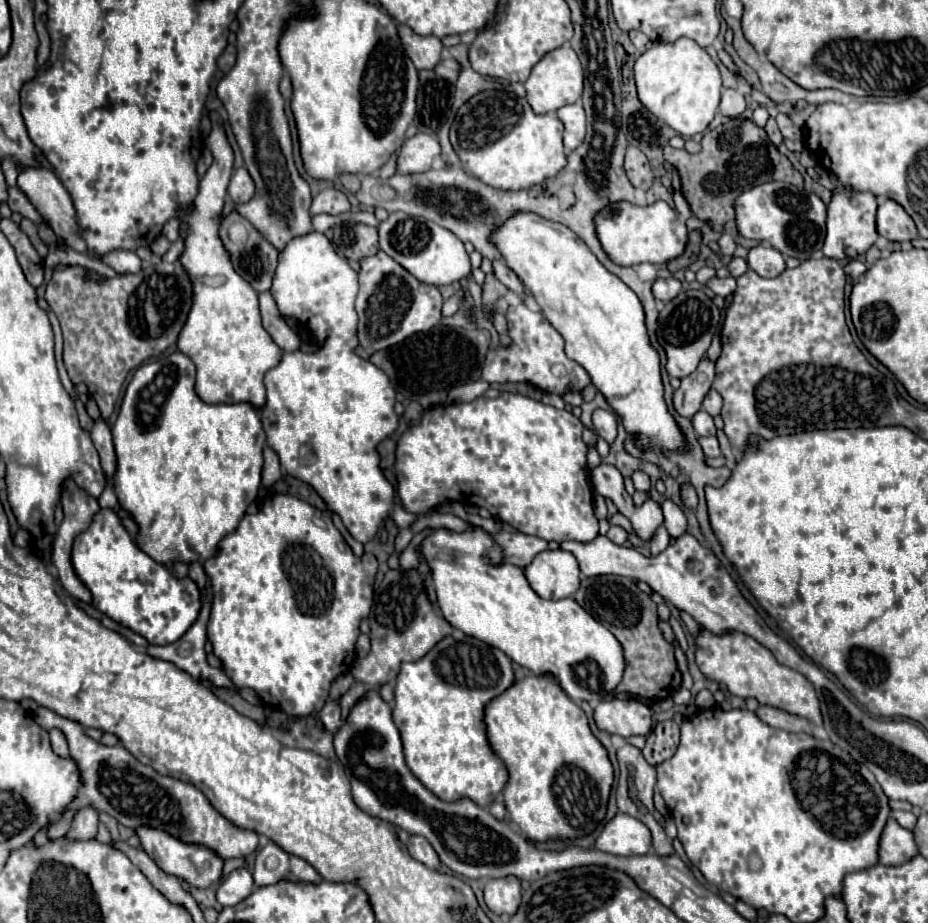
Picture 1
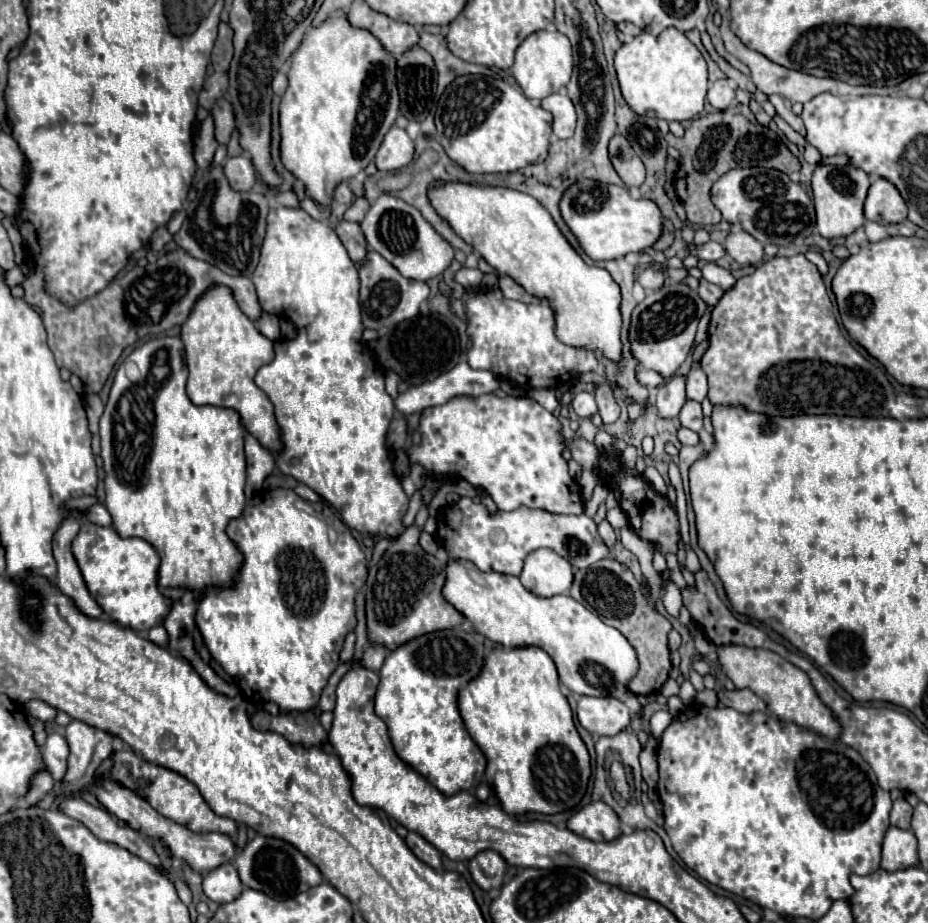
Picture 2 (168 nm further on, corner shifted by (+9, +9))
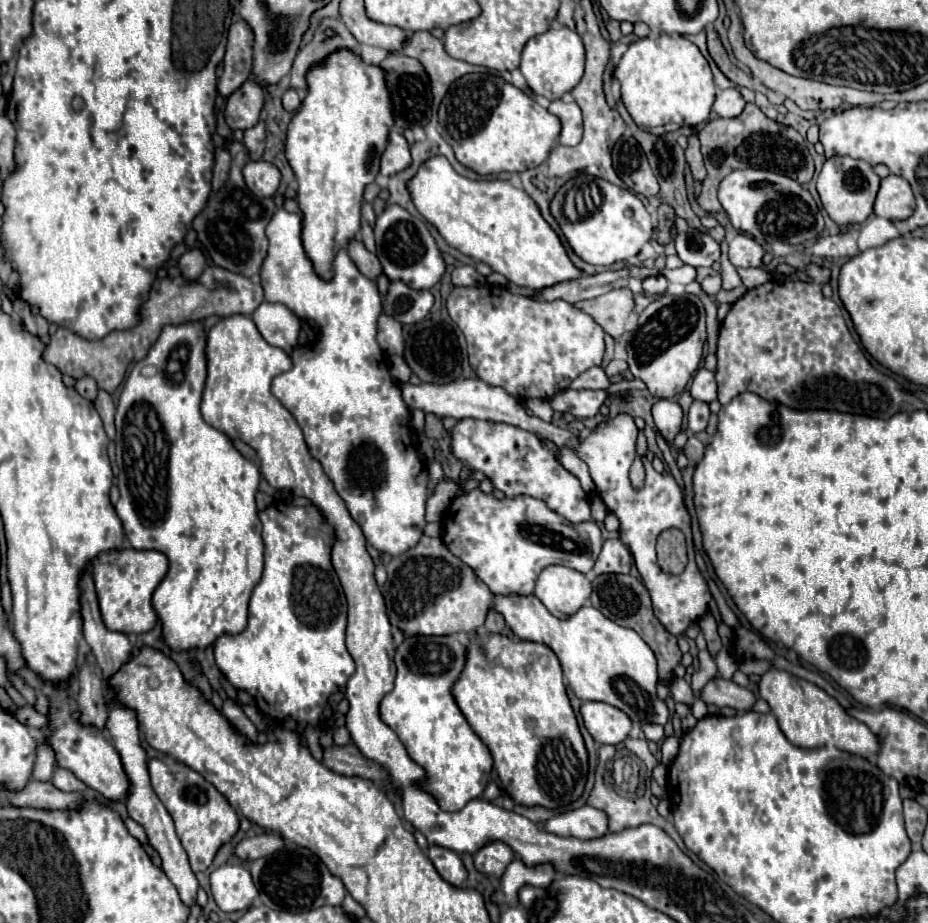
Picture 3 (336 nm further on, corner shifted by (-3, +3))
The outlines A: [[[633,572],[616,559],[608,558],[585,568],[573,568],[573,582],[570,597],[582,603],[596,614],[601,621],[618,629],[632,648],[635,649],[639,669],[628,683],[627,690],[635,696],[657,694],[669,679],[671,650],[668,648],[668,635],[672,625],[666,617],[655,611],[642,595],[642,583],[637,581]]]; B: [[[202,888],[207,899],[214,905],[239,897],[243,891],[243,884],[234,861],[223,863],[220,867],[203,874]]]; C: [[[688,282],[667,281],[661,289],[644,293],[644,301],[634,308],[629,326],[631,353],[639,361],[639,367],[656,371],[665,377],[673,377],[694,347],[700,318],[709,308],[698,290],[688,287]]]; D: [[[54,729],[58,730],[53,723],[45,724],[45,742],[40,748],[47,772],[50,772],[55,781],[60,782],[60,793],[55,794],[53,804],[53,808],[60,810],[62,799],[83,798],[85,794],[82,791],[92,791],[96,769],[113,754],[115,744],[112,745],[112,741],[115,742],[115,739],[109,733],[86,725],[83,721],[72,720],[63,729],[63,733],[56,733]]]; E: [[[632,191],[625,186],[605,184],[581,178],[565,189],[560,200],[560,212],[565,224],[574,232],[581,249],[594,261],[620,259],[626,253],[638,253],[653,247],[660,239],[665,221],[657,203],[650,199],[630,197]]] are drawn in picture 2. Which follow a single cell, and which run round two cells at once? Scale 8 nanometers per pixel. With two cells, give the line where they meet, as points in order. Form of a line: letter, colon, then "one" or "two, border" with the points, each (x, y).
A: one
B: one
C: one
D: two, border (63, 732), (68, 746), (68, 756), (64, 774), (59, 781)
E: one

